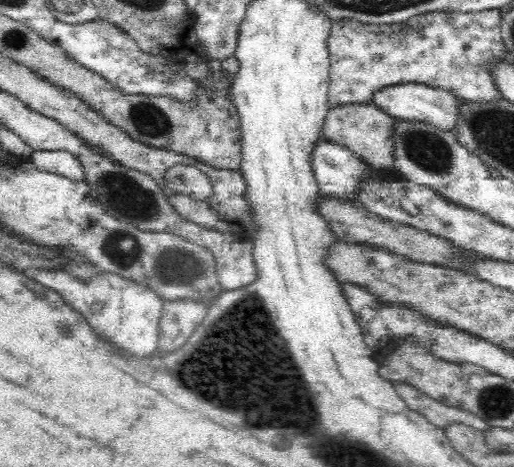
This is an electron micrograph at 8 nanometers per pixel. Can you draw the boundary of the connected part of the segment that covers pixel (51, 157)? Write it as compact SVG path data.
M33 151L27 159L37 170L48 171L77 182L82 179L82 171L76 157L69 151Z

